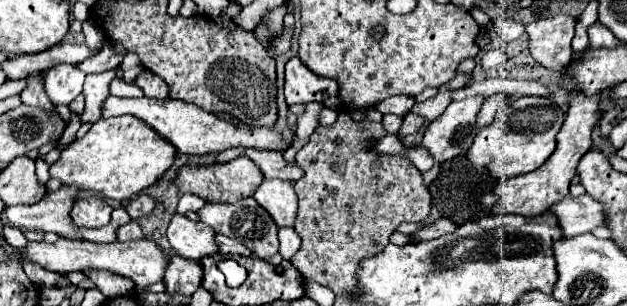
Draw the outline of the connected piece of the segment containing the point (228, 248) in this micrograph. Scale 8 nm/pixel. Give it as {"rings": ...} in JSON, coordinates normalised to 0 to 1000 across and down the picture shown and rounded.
{"rings":[[[341,765],[341,784],[344,784],[344,797],[348,797],[348,817],[351,817],[351,830],[383,830],[383,837],[402,837],[402,824],[392,810],[392,804],[386,804],[383,791],[376,791],[373,778],[364,778],[364,771],[354,771],[354,765]]]}

